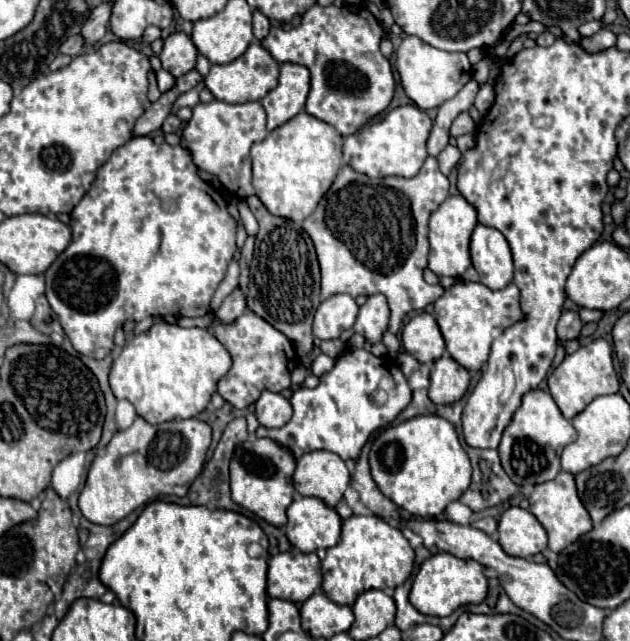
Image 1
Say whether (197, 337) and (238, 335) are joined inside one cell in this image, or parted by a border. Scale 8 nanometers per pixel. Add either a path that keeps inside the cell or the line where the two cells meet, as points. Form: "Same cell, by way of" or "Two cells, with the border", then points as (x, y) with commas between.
Two cells, with the border (211, 329), (217, 340), (220, 340), (221, 344), (225, 345), (232, 358), (231, 368), (219, 380), (218, 391)

